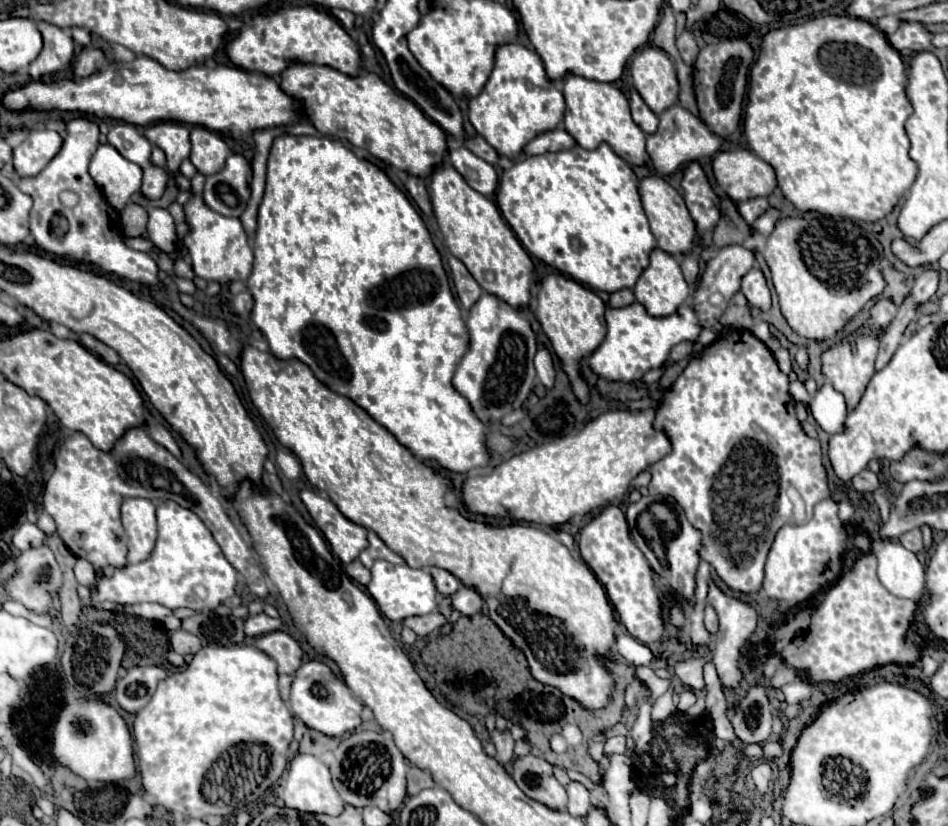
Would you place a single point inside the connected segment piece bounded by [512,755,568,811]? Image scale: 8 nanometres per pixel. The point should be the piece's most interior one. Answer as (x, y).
(534, 775)

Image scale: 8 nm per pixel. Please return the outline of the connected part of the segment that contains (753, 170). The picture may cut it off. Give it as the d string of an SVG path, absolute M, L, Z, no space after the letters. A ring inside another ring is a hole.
M748 149L718 151L712 159L716 183L732 201L766 197L776 187L774 169Z

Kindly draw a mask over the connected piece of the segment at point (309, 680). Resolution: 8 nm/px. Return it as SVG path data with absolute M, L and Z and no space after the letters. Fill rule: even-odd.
M308 661L294 673L290 707L294 717L302 719L310 729L316 729L328 737L342 737L346 733L352 733L362 723L362 717L360 717L362 703L322 661Z

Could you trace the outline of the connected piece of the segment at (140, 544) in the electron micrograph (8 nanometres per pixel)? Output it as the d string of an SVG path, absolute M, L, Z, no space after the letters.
M126 499L122 503L122 525L128 535L128 563L150 557L156 543L156 509L150 499Z

